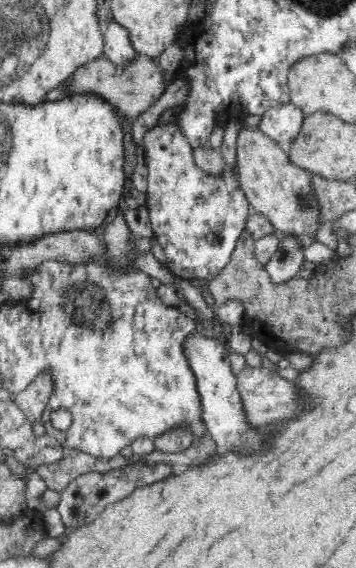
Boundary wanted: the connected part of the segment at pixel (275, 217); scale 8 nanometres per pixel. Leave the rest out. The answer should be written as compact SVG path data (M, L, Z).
M243 128L237 138L236 166L241 190L255 212L263 215L280 236L293 235L304 242L313 241L321 222L318 220L318 202L310 180L309 170L299 169L286 160L286 151L260 128Z

